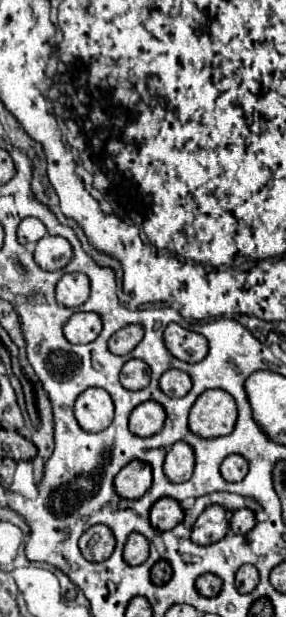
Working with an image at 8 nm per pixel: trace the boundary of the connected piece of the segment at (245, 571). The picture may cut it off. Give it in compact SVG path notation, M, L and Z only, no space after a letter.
M242 564L236 572L236 588L246 594L252 592L258 584L258 570L252 564Z

